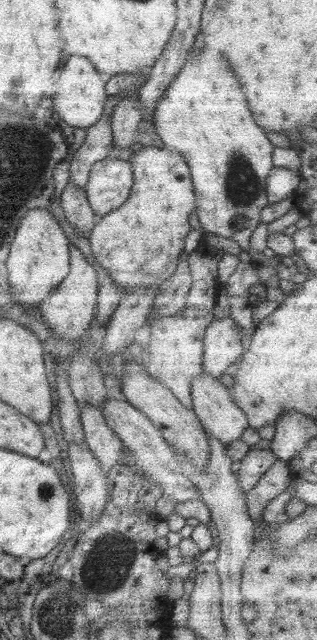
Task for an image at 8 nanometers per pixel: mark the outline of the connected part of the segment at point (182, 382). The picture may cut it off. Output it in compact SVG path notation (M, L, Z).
M204 248L198 252L187 254L188 268L191 276L191 286L186 298L186 308L181 314L157 318L149 322L150 336L144 350L143 369L164 388L168 389L182 406L191 408L190 381L202 371L203 354L202 337L206 326L213 320L213 306L217 300L218 284L216 280L216 262L226 256L223 250Z

